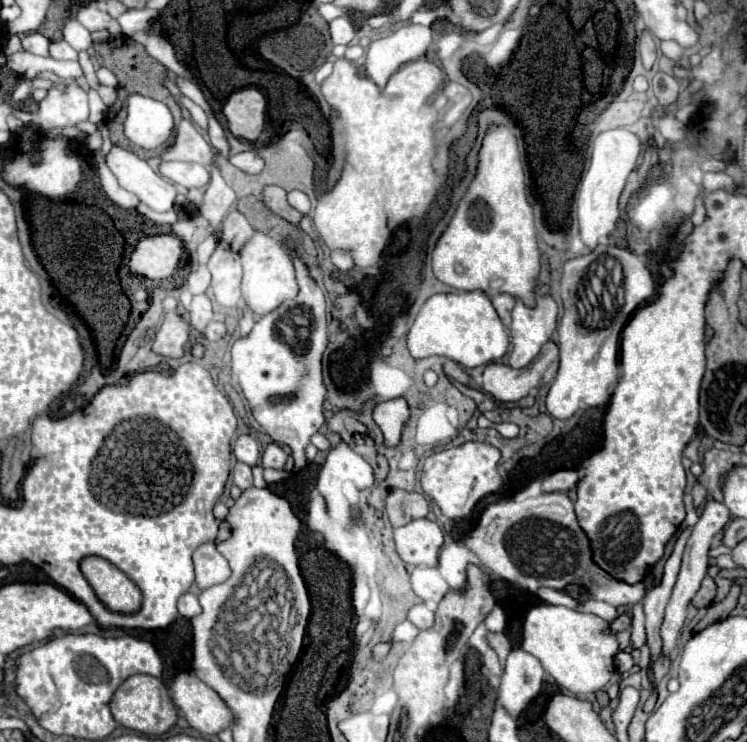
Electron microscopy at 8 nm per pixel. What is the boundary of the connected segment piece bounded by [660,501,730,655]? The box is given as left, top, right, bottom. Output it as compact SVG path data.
M708 501L706 503L706 509L704 513L700 515L698 523L692 527L692 535L688 537L688 543L686 543L686 549L684 549L684 555L682 555L682 567L680 567L680 575L678 575L678 581L676 581L676 587L672 591L672 597L666 605L666 617L664 617L664 623L662 623L662 641L664 641L664 647L662 647L662 653L664 655L670 655L676 647L676 639L678 639L678 633L684 625L684 619L686 619L686 607L690 603L690 599L694 597L694 593L700 589L700 583L708 571L708 551L710 551L710 545L712 545L712 539L726 527L726 523L730 521L730 511L724 503L718 503L718 501Z

